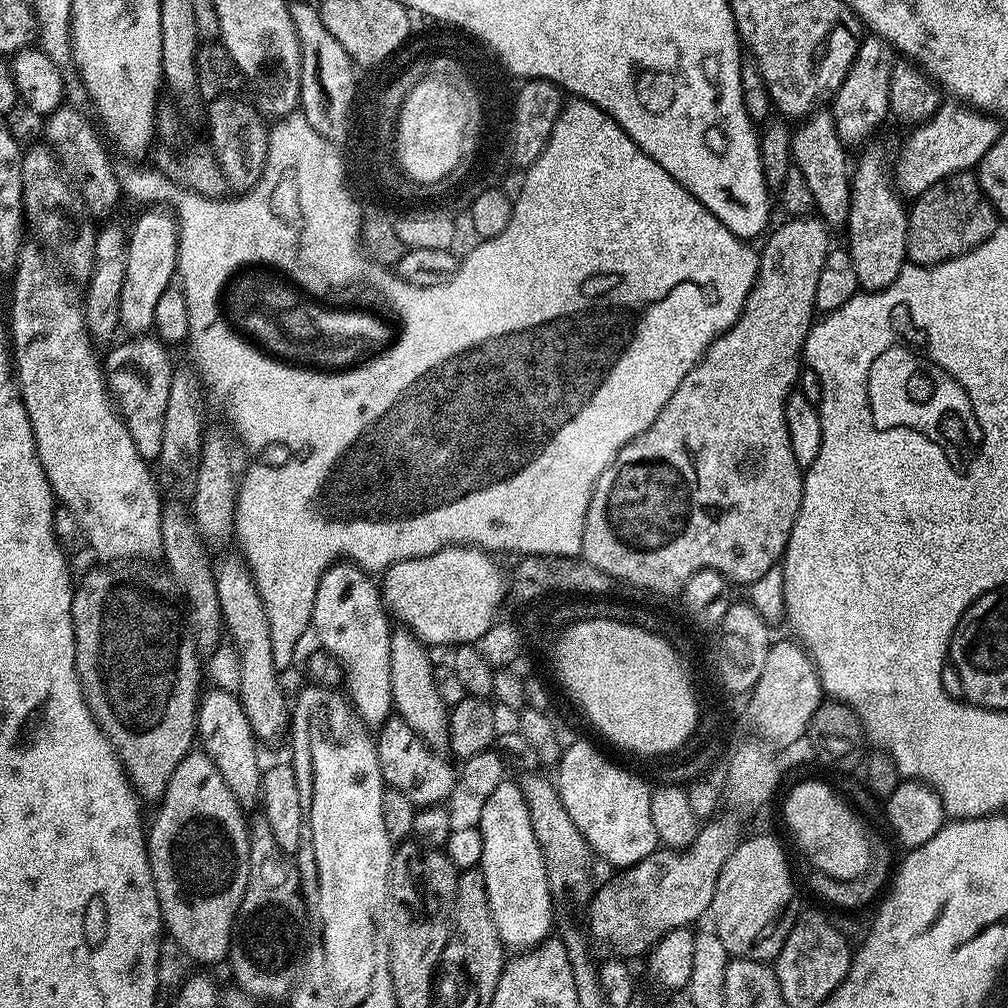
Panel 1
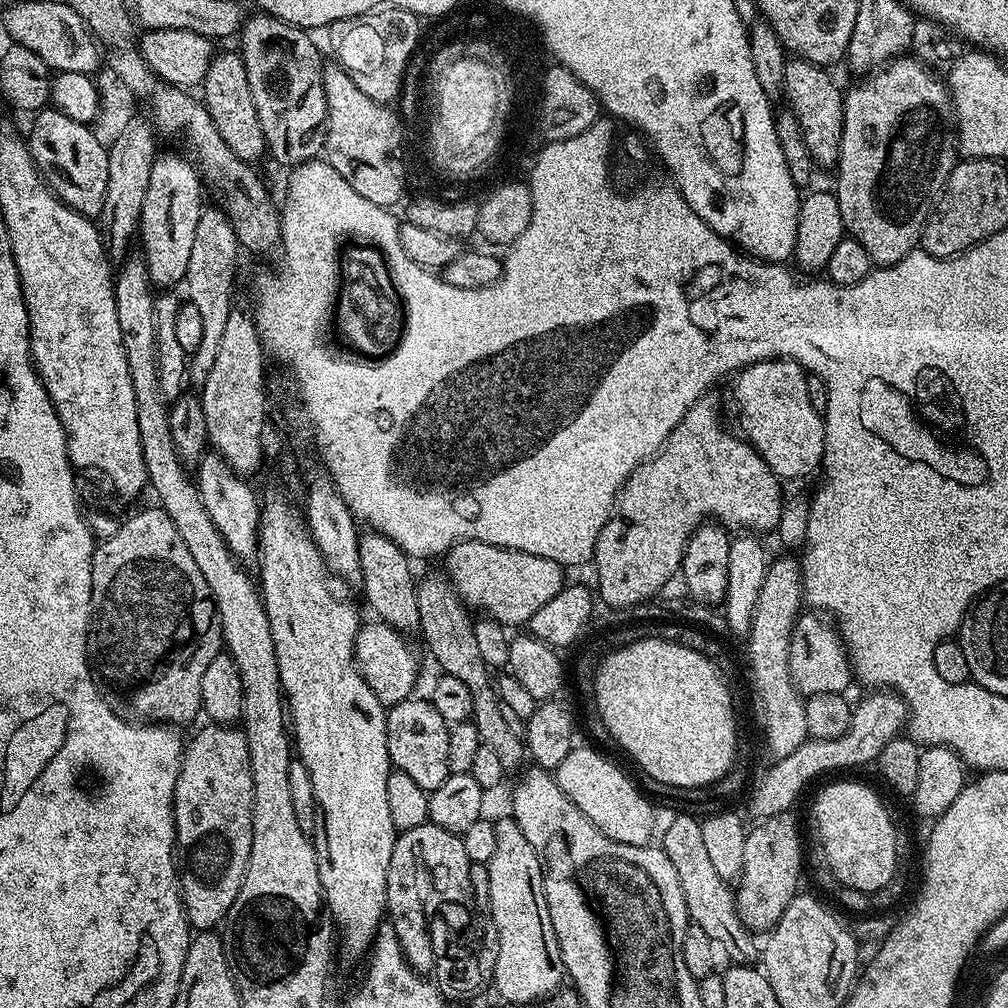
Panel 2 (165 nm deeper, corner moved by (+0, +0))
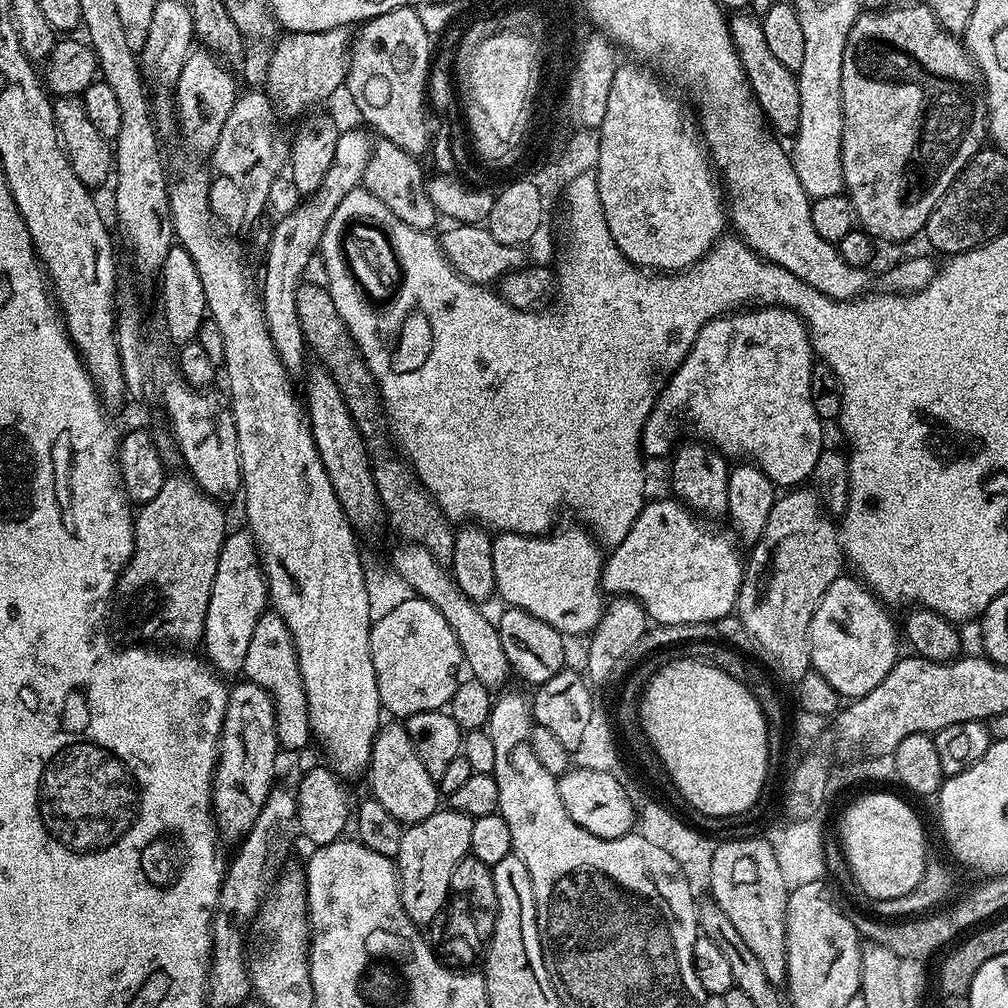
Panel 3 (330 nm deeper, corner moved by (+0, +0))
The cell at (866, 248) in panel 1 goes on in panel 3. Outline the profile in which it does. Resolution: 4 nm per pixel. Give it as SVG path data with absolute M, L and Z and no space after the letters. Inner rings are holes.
M927 3L864 10L842 54L842 110L844 192L852 201L859 227L880 242L919 237L942 194L950 190L972 155L985 147L988 102L980 68L967 47L936 21Z

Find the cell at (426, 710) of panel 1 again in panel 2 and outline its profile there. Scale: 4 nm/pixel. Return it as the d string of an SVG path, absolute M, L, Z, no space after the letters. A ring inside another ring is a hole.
M365 531L360 537L358 546L360 558L360 581L364 596L370 607L376 611L375 619L382 624L389 624L391 628L405 634L415 633L420 627L418 618L417 577L412 577L410 558L390 538L381 532Z

